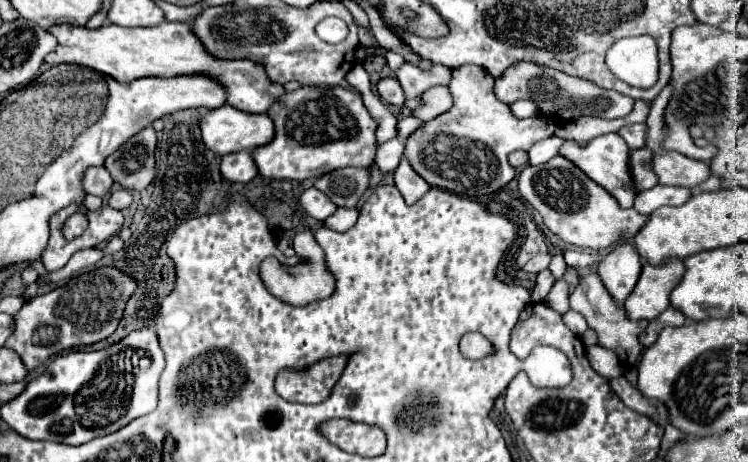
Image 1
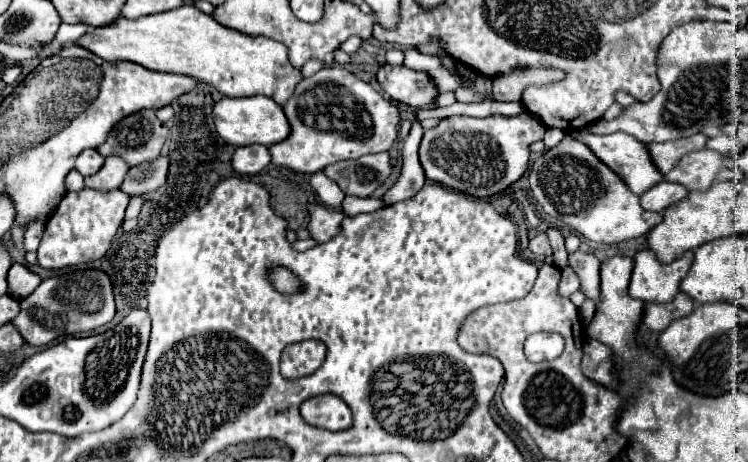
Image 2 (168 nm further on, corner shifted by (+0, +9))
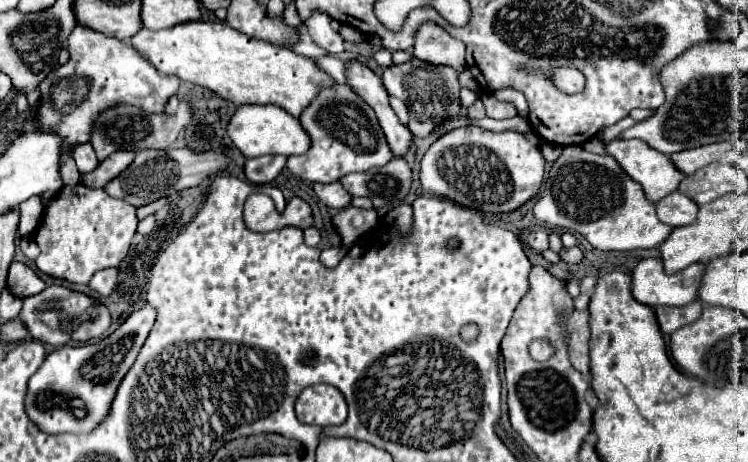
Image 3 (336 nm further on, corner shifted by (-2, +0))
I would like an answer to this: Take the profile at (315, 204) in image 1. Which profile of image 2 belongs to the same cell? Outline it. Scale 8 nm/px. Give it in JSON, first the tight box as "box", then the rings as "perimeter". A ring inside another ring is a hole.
{"box":[309,172,345,210],"perimeter":[[[323,172],[313,174],[311,180],[309,180],[309,184],[313,186],[313,190],[317,192],[317,196],[321,198],[321,202],[323,202],[325,206],[329,206],[329,208],[333,208],[333,210],[339,210],[339,208],[341,208],[341,202],[343,202],[343,198],[345,198],[345,194],[343,194],[343,190],[341,190],[333,180],[329,180]]]}

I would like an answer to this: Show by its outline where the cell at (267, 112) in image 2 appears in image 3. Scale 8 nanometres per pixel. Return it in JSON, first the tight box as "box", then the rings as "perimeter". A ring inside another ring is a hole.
{"box":[227,105,309,157],"perimeter":[[[243,105],[235,111],[227,125],[227,135],[235,143],[235,147],[247,157],[259,157],[251,153],[265,153],[265,155],[301,155],[309,149],[309,137],[299,125],[299,121],[285,113],[285,109],[277,105]]]}

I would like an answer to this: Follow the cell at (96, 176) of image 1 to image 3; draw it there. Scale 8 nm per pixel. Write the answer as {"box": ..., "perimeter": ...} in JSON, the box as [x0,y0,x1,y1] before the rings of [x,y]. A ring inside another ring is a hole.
{"box":[71,143,99,175],"perimeter":[[[91,143],[77,145],[77,147],[71,151],[71,155],[73,155],[73,159],[75,159],[77,169],[79,169],[81,175],[95,171],[97,165],[99,165],[99,161],[97,161],[97,157],[95,157],[95,151],[93,151]]]}

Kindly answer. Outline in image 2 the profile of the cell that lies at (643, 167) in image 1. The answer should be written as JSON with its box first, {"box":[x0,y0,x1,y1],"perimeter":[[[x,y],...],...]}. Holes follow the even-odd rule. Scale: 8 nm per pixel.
{"box":[649,133,707,174],"perimeter":[[[697,133],[689,138],[679,138],[673,142],[663,142],[663,144],[649,144],[649,152],[651,158],[655,162],[655,166],[661,170],[661,174],[667,174],[669,170],[673,170],[679,162],[681,156],[693,152],[693,150],[703,150],[707,144],[707,136],[703,133]]]}

